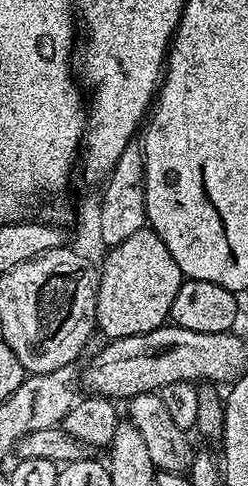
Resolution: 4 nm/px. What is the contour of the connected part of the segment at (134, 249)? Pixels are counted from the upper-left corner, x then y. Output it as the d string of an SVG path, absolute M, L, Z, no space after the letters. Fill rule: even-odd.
M150 228L134 232L134 236L122 240L122 244L111 247L104 258L104 266L99 267L100 287L96 297L96 330L104 333L105 339L111 340L122 336L138 336L142 332L150 332L154 328L165 325L169 321L174 304L174 296L178 296L178 288L186 281L184 274L174 264L174 256L170 256L170 248L162 244L162 240Z

